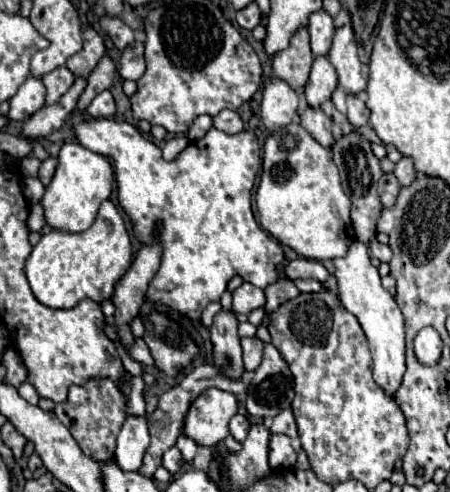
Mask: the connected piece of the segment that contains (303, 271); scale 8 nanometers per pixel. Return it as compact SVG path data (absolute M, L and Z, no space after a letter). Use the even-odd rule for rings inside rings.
M299 257L299 259L289 261L289 263L285 265L285 277L291 279L291 281L301 279L301 277L313 277L313 279L325 283L327 277L329 277L329 271L327 271L327 269L323 267L323 263L319 263L319 261L311 261L311 259Z

